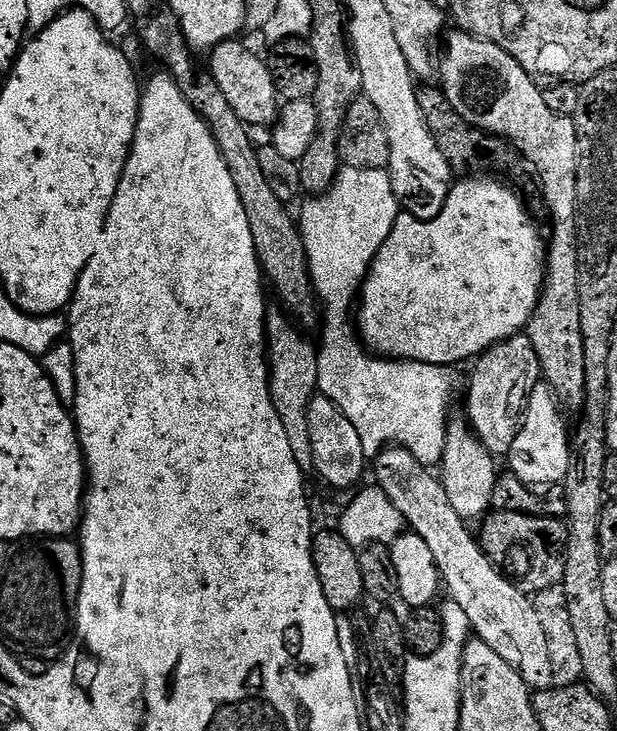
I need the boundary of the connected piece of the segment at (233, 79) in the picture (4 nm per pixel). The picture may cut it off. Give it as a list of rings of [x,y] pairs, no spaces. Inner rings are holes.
[[[239,39],[224,40],[211,49],[209,75],[218,82],[227,104],[247,127],[273,125],[280,113],[280,95],[274,86],[267,61]]]

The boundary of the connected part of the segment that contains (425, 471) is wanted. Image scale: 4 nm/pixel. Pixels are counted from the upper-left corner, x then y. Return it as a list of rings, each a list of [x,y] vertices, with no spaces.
[[[389,446],[375,457],[375,487],[382,489],[394,502],[397,510],[404,515],[404,521],[411,531],[417,532],[430,546],[434,562],[440,571],[443,587],[448,588],[460,612],[472,623],[475,635],[490,650],[494,650],[518,674],[529,689],[547,690],[553,687],[552,666],[554,667],[554,648],[548,645],[549,629],[545,617],[531,604],[529,593],[521,585],[505,576],[484,553],[480,541],[469,525],[450,506],[441,477],[436,476],[429,465],[424,464],[410,450],[399,446]]]

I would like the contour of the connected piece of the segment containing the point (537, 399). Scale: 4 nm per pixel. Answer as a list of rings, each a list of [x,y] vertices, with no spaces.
[[[541,382],[534,386],[524,411],[524,418],[520,422],[520,429],[513,445],[506,455],[507,467],[529,486],[560,486],[563,485],[570,468],[572,458],[572,442],[570,439],[570,424],[564,421],[560,413],[561,403],[556,393]]]

